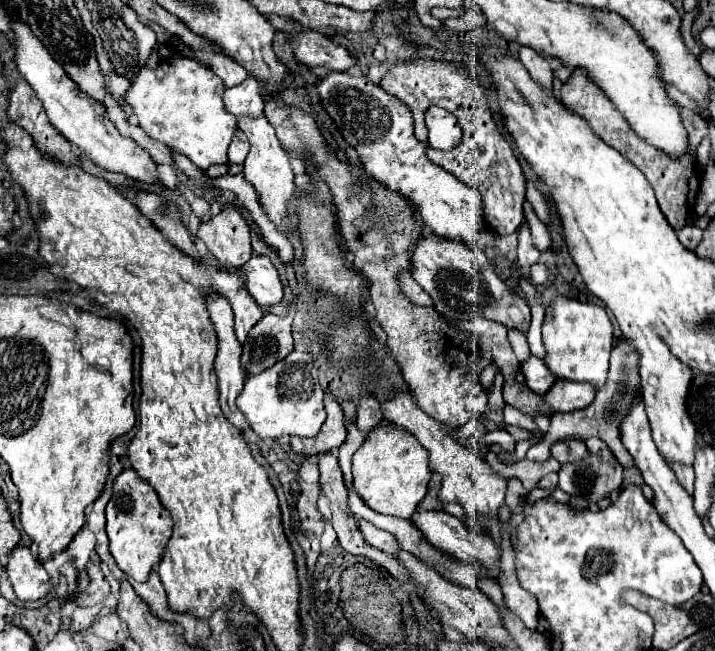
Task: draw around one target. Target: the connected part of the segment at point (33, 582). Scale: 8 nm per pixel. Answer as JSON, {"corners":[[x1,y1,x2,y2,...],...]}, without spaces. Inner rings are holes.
{"corners":[[17,547,9,555,7,575,13,583,17,597,25,601,45,599,55,589,55,583,51,581,43,563,31,553,29,547]]}

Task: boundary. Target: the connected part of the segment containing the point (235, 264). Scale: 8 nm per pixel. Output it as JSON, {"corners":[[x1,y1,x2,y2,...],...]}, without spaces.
{"corners":[[227,205,219,215,199,225,197,237,217,257,223,269,239,269,251,257,251,227,235,205]]}

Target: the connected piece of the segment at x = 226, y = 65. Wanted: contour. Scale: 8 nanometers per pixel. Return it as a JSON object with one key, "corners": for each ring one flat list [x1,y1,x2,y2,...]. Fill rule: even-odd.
{"corners":[[195,51,195,55,197,55,197,59,205,59,211,63,213,73,223,79,225,87,233,87,247,77,247,71,229,57,223,57,219,53,201,53,201,51]]}

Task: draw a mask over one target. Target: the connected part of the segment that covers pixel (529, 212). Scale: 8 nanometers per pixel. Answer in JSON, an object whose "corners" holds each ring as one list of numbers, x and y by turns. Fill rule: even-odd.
{"corners":[[525,201,525,217,527,217,527,223,529,223,529,227,531,227,531,235,533,235,533,243,535,243,535,247,543,253,543,251,547,251,549,247,551,247,551,237,549,237,549,233,547,233,547,227,539,221,539,217,533,213,533,209,531,209,531,205]]}

